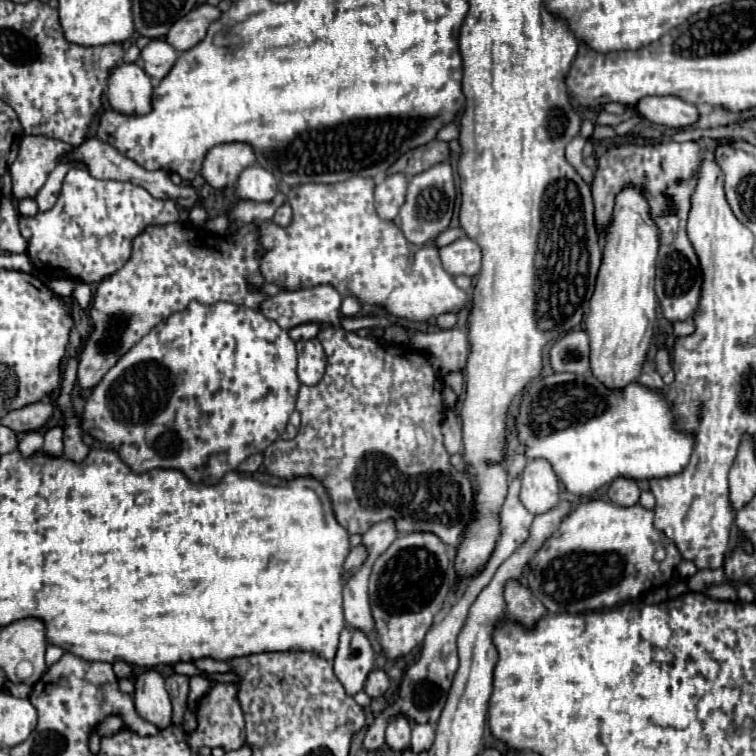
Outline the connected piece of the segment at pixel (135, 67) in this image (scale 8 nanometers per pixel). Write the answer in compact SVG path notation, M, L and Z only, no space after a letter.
M121 64L113 68L107 84L107 98L113 110L125 112L127 116L143 116L145 112L151 110L151 96L153 96L153 82L139 64Z

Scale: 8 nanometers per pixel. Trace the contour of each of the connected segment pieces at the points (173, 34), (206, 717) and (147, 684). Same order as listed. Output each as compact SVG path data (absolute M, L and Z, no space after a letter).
M201 4L199 8L193 8L193 12L185 14L169 28L165 42L173 44L173 48L177 48L179 52L185 52L205 38L207 26L215 22L219 16L221 16L219 8L211 4Z
M213 684L197 704L197 730L187 734L187 742L193 752L203 746L221 746L223 750L237 750L245 744L245 720L237 700L237 688L233 684Z
M157 670L143 672L135 682L137 714L155 724L159 730L171 724L171 700L165 690L165 680Z

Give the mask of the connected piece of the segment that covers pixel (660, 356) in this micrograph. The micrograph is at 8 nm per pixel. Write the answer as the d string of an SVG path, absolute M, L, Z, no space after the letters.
M661 348L655 356L655 364L657 364L657 370L659 374L663 376L663 382L665 386L669 386L673 382L673 372L671 372L671 360L669 360L669 352L665 348Z

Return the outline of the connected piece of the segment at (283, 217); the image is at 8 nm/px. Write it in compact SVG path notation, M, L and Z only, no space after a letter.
M283 204L281 208L277 208L277 212L273 216L273 222L279 224L279 226L287 226L291 222L291 206Z

